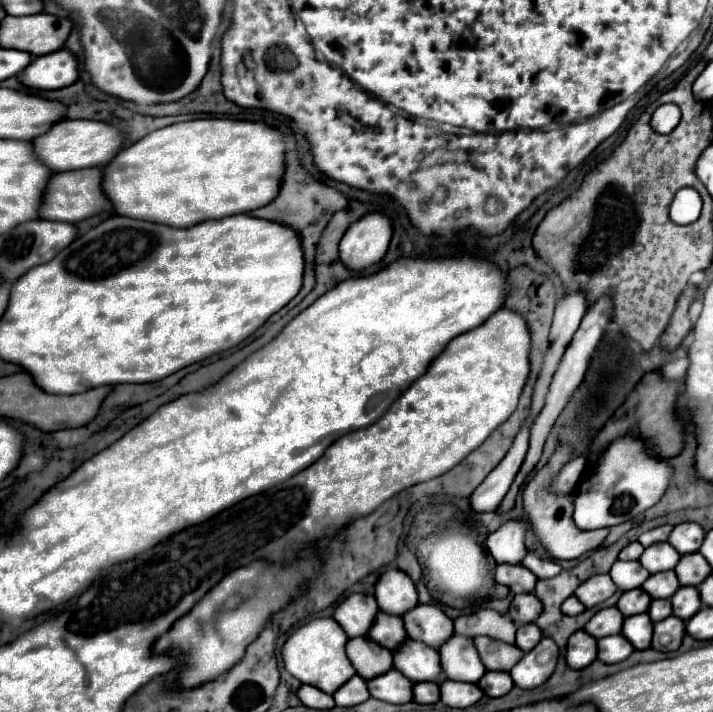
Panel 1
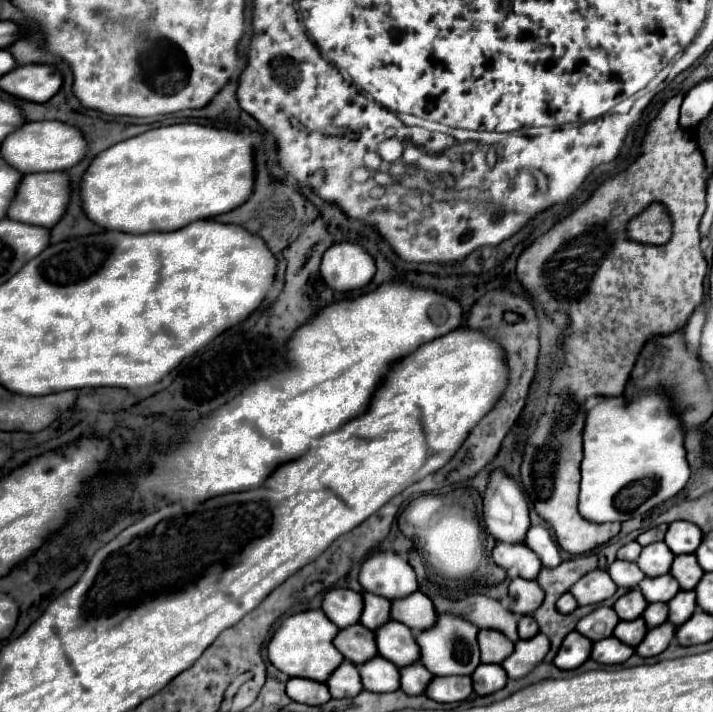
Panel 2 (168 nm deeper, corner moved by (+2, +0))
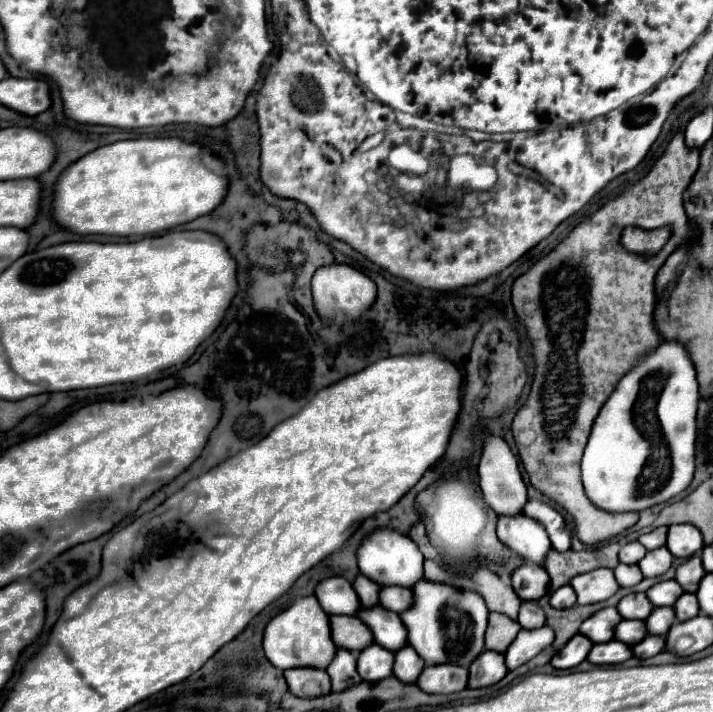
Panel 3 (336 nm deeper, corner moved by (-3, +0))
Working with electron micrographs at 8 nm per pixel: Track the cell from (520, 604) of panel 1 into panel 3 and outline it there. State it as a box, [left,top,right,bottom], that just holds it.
[512,564,550,602]

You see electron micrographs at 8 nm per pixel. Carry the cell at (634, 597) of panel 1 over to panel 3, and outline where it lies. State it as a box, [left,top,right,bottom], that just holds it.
[618,594,652,620]

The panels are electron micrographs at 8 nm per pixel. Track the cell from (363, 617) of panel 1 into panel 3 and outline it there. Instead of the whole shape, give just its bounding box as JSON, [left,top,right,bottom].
[316,578,360,616]

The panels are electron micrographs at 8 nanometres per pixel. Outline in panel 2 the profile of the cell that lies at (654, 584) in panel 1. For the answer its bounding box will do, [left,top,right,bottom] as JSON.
[639,574,681,602]

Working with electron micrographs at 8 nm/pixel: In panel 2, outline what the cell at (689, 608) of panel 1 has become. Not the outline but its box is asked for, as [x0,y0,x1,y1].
[669,590,697,626]

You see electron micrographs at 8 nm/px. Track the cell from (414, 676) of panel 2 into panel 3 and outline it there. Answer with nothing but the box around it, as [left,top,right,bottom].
[394,646,424,684]

